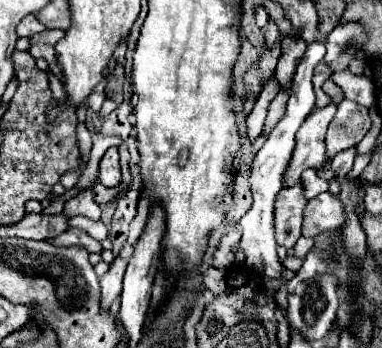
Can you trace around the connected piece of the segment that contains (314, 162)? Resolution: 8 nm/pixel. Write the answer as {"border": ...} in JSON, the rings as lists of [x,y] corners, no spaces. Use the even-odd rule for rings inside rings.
{"border":[[[330,100],[324,108],[314,108],[308,118],[302,122],[298,136],[296,136],[296,148],[292,154],[292,160],[288,164],[290,172],[286,172],[286,186],[294,186],[300,180],[300,174],[308,168],[320,170],[326,162],[326,128],[330,120],[334,118],[338,110],[338,104]]]}

